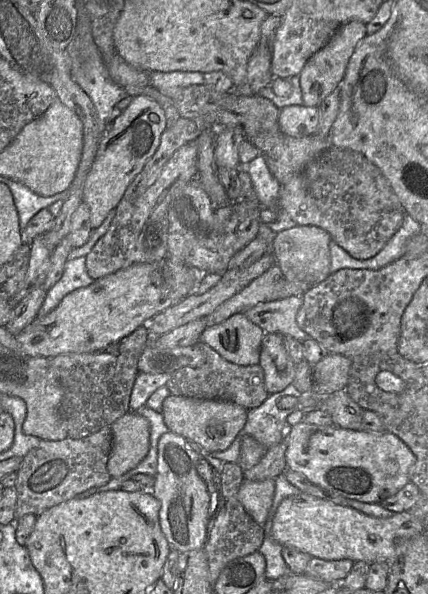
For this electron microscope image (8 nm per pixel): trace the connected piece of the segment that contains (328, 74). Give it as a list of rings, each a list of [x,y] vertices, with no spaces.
[[[350,21],[342,25],[330,41],[306,62],[299,74],[304,106],[318,108],[319,104],[329,94],[338,88],[340,89],[348,62],[356,46],[366,35],[366,24],[359,21]]]

